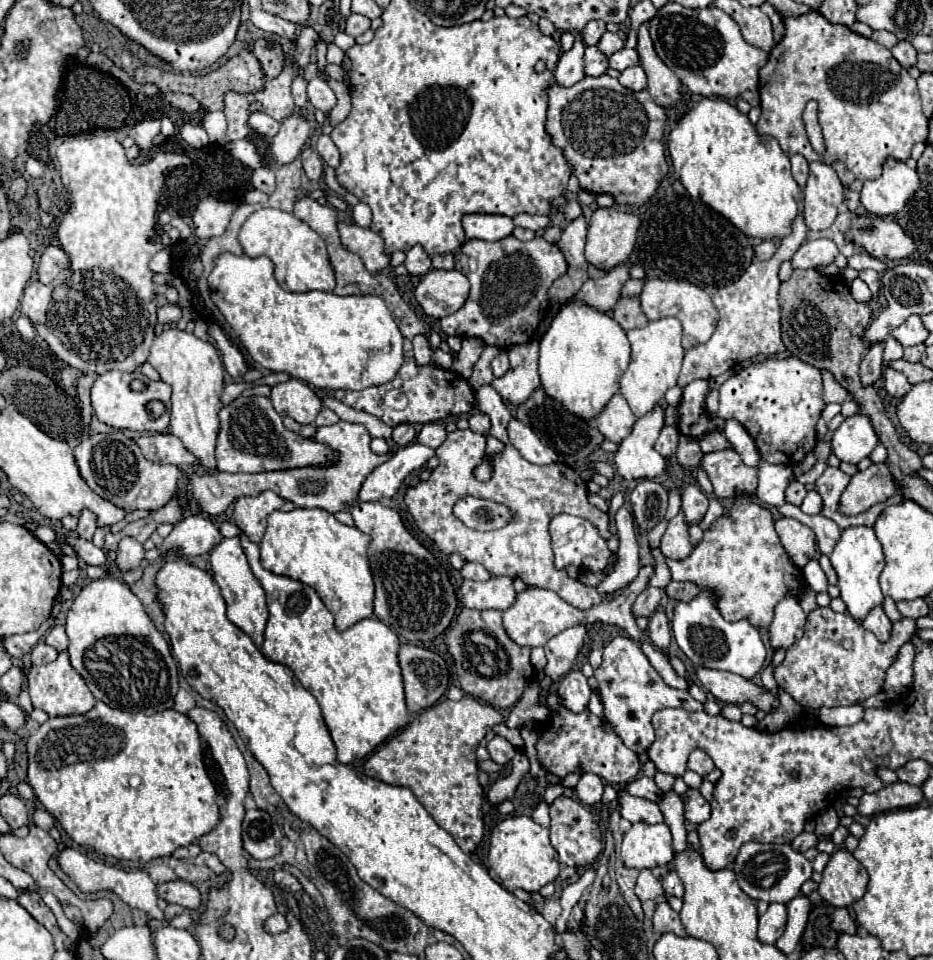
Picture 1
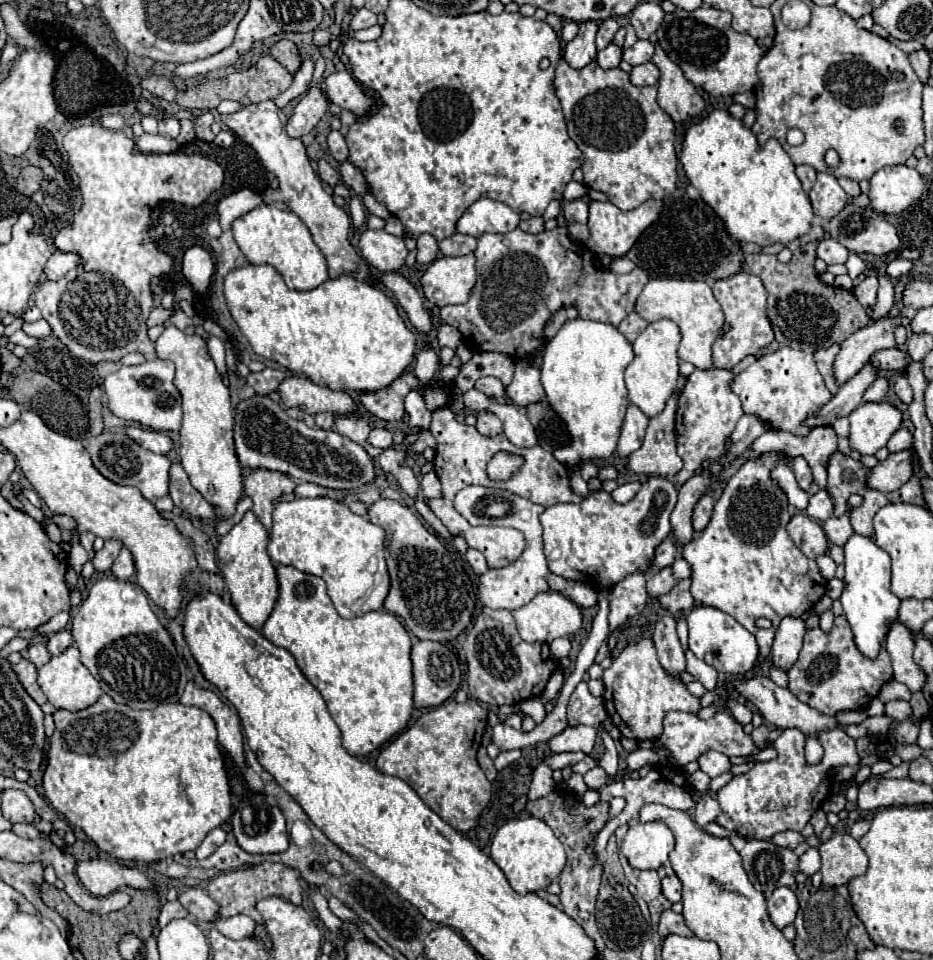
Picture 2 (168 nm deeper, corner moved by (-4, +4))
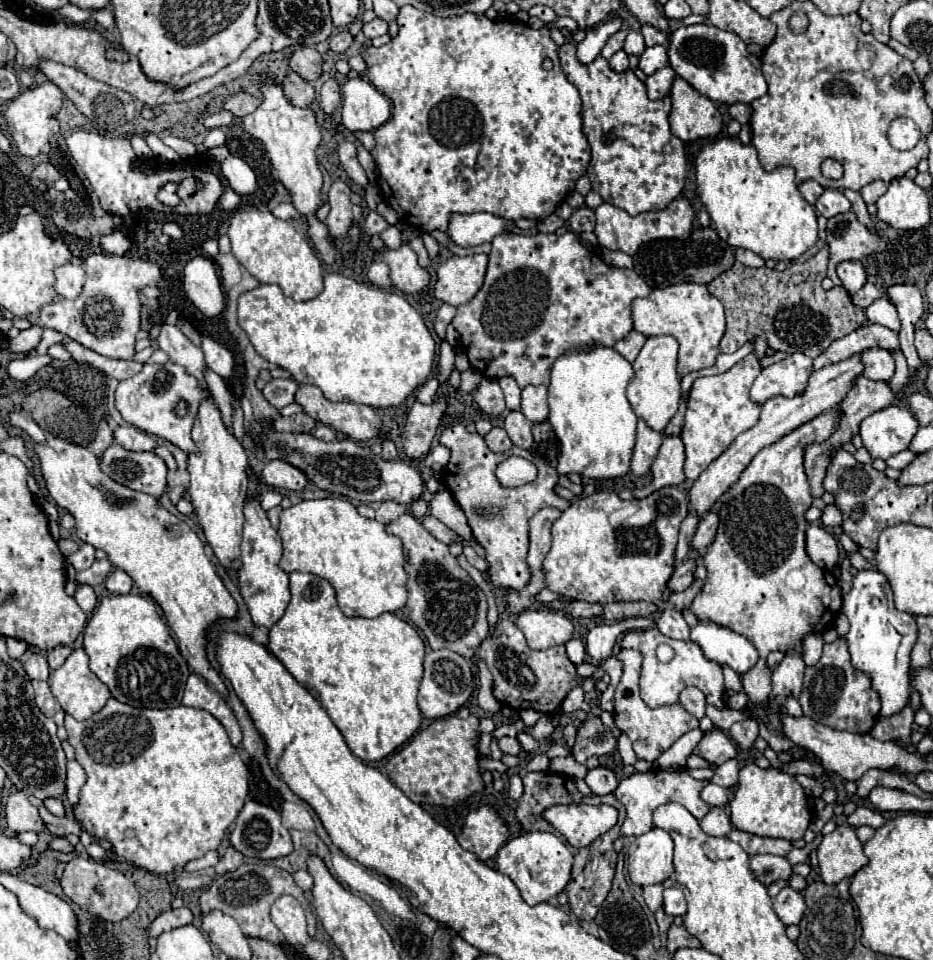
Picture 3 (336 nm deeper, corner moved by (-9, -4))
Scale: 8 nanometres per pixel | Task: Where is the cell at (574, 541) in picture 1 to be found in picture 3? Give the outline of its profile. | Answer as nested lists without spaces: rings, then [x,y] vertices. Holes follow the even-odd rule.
[[[677,486],[661,488],[643,500],[621,500],[615,492],[595,492],[571,502],[553,524],[553,544],[543,560],[545,588],[551,592],[585,602],[661,602],[667,582],[675,568],[675,548],[679,524],[689,512],[689,498]]]

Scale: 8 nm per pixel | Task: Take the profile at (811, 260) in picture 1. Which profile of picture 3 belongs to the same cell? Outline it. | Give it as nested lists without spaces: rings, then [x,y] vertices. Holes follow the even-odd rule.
[[[841,262],[837,266],[837,274],[839,274],[839,278],[849,294],[855,294],[857,290],[861,290],[867,282],[867,272],[857,262]]]

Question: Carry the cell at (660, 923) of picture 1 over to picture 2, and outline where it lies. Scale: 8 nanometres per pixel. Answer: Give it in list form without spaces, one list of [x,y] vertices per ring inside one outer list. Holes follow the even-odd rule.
[[[664,910],[660,916],[660,928],[658,928],[660,938],[666,938],[668,934],[678,934],[678,936],[692,936],[692,930],[686,926],[684,916],[676,914],[672,910]]]

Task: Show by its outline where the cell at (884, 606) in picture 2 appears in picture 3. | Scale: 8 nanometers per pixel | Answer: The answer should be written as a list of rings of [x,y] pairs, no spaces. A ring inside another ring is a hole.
[[[863,570],[853,578],[853,588],[843,596],[841,612],[849,618],[851,628],[845,636],[851,664],[871,678],[871,688],[881,698],[881,716],[893,716],[909,704],[911,694],[911,648],[917,642],[915,616],[899,612],[893,604],[893,592],[879,570]]]

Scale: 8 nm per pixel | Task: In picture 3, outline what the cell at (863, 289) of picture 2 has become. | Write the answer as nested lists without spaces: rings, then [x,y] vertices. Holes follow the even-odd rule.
[[[883,296],[877,302],[873,302],[867,310],[865,310],[869,322],[879,322],[883,326],[887,326],[889,330],[899,332],[899,318],[897,318],[897,310],[895,306],[891,306],[891,302]]]

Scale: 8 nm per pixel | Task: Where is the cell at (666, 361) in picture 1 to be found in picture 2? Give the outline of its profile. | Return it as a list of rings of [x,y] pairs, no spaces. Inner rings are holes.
[[[664,318],[648,324],[648,328],[634,340],[634,360],[626,368],[626,388],[628,400],[636,404],[646,416],[660,414],[664,410],[666,400],[676,390],[678,382],[678,344],[680,344],[680,328],[676,322]]]

